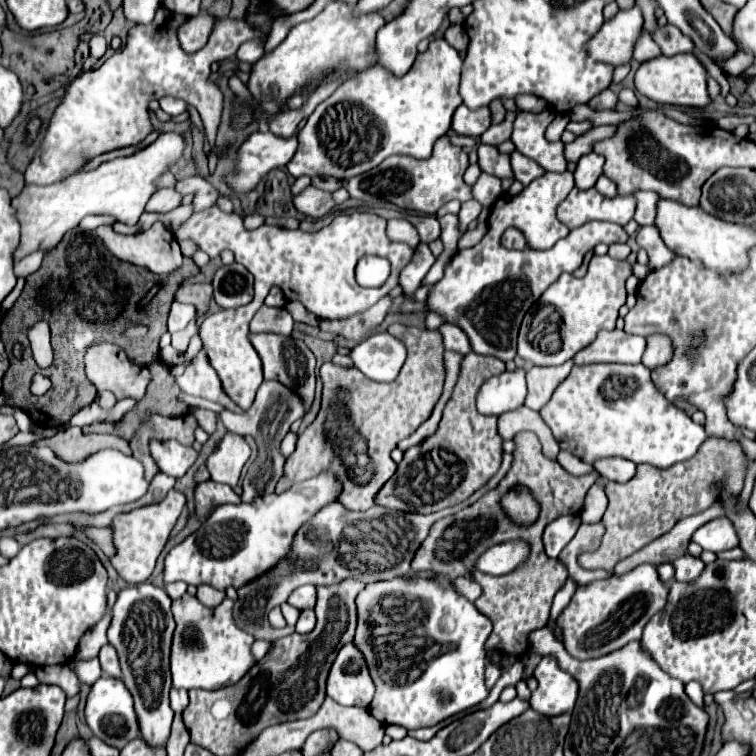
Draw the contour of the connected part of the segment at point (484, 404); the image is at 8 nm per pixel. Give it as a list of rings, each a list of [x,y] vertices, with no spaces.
[[[518,368],[516,372],[504,372],[500,376],[486,380],[476,398],[478,412],[500,416],[504,412],[524,406],[524,400],[528,394],[524,374],[526,372]]]

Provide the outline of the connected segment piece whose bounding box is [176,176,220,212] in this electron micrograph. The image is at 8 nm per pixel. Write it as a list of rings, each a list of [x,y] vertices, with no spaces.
[[[186,178],[186,180],[180,180],[176,184],[176,190],[180,194],[192,194],[192,206],[194,206],[194,212],[200,212],[200,210],[208,210],[212,206],[216,206],[218,198],[220,198],[220,192],[208,184],[204,178]]]

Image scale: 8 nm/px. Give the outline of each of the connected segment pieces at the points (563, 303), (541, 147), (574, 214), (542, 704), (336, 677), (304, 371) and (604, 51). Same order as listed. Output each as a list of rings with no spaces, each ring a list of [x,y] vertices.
[[[608,254],[594,256],[584,278],[562,274],[524,318],[518,336],[518,356],[534,366],[558,366],[592,344],[600,330],[612,330],[616,326],[618,310],[626,302],[624,284],[630,274],[628,262],[614,260]]]
[[[542,110],[538,114],[520,112],[514,120],[514,132],[510,140],[514,142],[518,152],[536,160],[544,170],[564,172],[566,170],[564,144],[548,142],[544,136],[552,118],[554,118],[552,110]]]
[[[572,188],[570,194],[558,206],[558,220],[568,228],[578,228],[592,220],[606,220],[624,226],[632,220],[636,212],[634,194],[616,194],[614,198],[600,196],[596,188],[578,190]]]
[[[556,656],[542,658],[538,672],[538,688],[532,694],[530,706],[544,716],[558,716],[576,706],[578,684],[576,678],[558,666]]]
[[[348,642],[338,652],[326,682],[326,694],[342,706],[364,706],[372,702],[374,682],[368,672],[368,664],[356,644]]]
[[[252,334],[250,340],[258,356],[262,358],[264,380],[276,380],[296,392],[302,398],[306,412],[310,412],[314,402],[314,354],[310,352],[310,348],[302,340],[278,334]]]
[[[638,4],[604,22],[600,32],[588,42],[588,56],[612,66],[620,66],[632,58],[632,48],[642,34],[644,16]]]

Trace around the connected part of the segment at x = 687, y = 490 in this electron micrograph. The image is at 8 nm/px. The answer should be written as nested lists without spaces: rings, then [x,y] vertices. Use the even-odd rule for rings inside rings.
[[[708,438],[702,444],[700,452],[688,462],[674,464],[668,470],[640,464],[638,474],[632,480],[624,484],[608,482],[608,510],[602,520],[606,534],[596,552],[582,554],[582,566],[588,570],[612,570],[620,560],[670,532],[670,528],[676,526],[676,522],[684,516],[704,512],[726,494],[740,494],[744,488],[746,468],[748,456],[744,454],[738,440]],[[716,484],[720,484],[720,488],[716,488]]]

